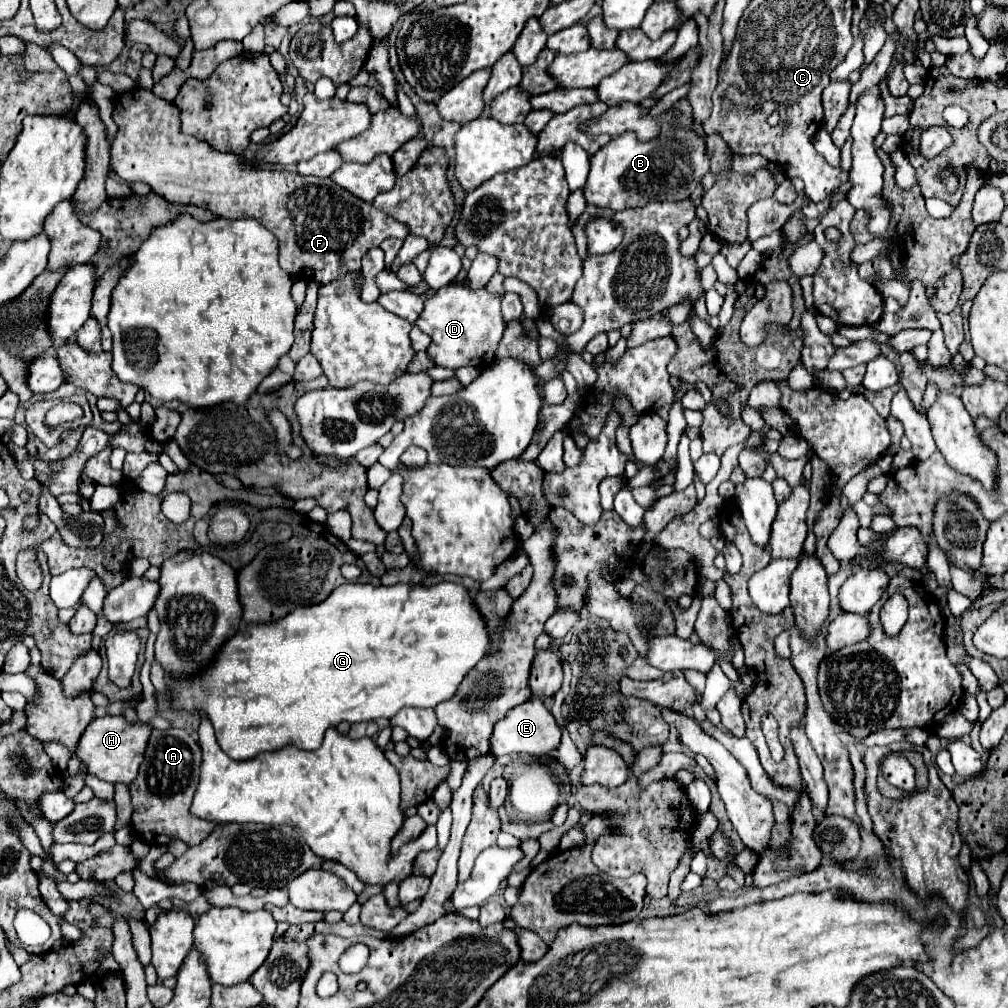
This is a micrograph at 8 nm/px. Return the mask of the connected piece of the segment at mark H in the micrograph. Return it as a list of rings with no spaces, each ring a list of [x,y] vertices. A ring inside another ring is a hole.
[[[123,716],[95,718],[81,734],[75,756],[81,760],[81,764],[87,766],[87,772],[97,776],[99,780],[107,780],[111,784],[117,784],[117,782],[131,784],[137,776],[139,764],[143,762],[143,752],[149,740],[149,732],[151,732],[151,726],[143,722],[127,724]]]

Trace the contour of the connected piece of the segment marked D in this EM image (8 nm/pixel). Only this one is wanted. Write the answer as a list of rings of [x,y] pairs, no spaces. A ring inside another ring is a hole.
[[[465,286],[439,288],[435,296],[425,302],[425,310],[415,324],[431,338],[431,344],[427,348],[429,358],[437,366],[453,370],[463,366],[487,368],[495,358],[505,330],[505,322],[501,316],[501,298],[493,298],[485,290],[471,292]]]

